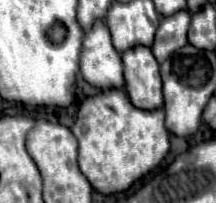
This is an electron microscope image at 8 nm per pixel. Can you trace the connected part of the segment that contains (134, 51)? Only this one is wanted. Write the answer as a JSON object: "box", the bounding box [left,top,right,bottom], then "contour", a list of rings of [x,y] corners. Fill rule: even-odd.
{"box":[122,46,164,110],"contour":[[[132,46],[122,52],[124,90],[136,108],[152,110],[164,104],[160,88],[160,66],[146,46]]]}

